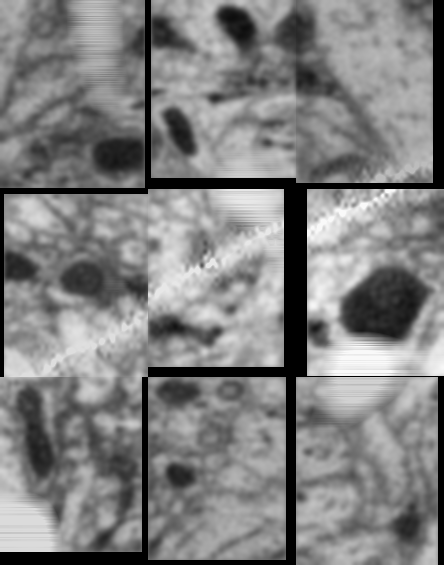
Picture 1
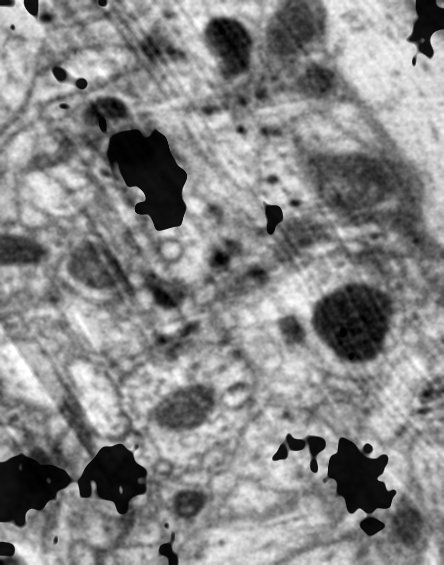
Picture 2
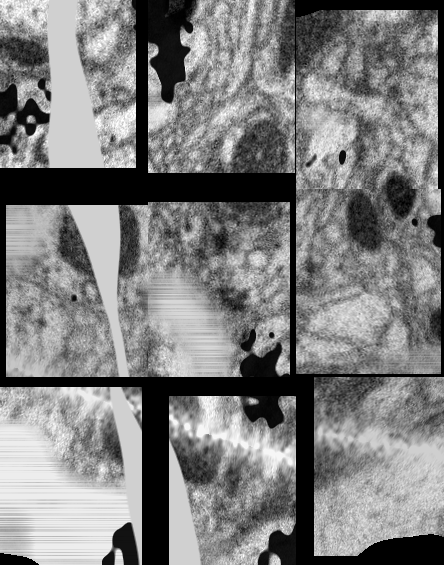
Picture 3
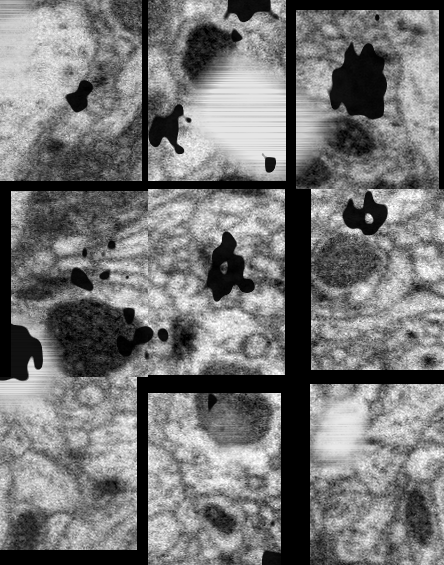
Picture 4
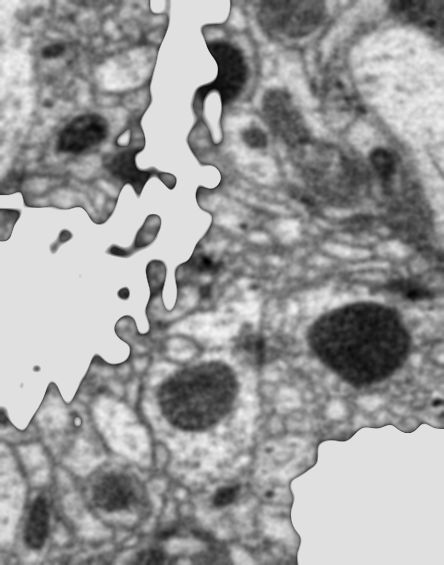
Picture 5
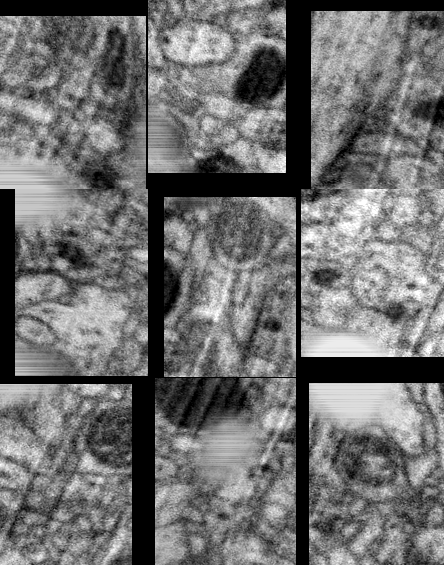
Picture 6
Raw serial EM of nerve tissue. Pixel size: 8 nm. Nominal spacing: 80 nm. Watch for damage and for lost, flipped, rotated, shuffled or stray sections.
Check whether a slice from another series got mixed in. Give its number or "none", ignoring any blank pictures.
none

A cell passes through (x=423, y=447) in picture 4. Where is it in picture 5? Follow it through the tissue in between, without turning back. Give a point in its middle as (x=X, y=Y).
(x=39, y=467)

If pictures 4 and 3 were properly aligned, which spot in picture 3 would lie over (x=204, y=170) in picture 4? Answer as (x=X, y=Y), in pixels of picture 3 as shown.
(x=324, y=305)

